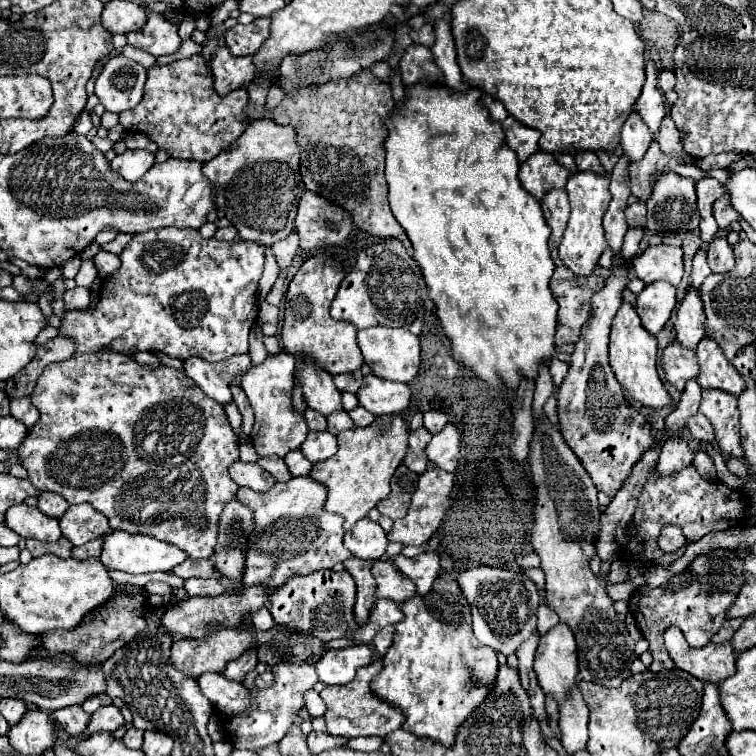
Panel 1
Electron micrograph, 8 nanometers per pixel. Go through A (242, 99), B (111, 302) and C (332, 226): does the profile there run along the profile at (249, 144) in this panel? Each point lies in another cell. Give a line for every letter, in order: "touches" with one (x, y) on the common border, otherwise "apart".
A: touches (228, 145)
B: touches (251, 241)
C: touches (297, 208)

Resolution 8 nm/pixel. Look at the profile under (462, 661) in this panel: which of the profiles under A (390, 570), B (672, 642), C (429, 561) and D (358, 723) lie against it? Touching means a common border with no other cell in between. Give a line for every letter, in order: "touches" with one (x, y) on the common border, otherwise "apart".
A: touches (407, 599)
B: apart
C: touches (430, 589)
D: touches (382, 699)

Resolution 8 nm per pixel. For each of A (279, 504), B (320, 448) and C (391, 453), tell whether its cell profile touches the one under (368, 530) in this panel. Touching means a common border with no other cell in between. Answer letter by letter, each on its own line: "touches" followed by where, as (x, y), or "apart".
A: touches (345, 546)
B: apart
C: touches (355, 523)

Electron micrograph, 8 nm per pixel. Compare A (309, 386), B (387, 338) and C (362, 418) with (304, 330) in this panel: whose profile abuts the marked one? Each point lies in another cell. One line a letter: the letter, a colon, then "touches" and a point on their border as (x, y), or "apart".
A: touches (317, 365)
B: touches (359, 347)
C: apart

